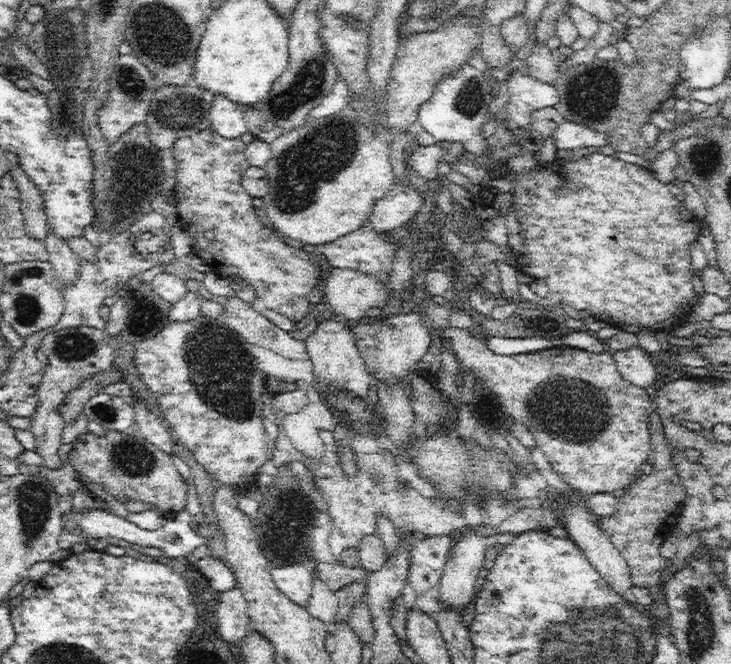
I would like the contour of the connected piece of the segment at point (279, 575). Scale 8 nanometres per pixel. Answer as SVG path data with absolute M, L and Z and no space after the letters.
M302 564L274 567L271 577L280 592L292 602L306 608L313 587L313 568Z

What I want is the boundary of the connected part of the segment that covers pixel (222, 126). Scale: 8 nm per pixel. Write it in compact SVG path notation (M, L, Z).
M224 95L210 97L209 117L211 127L224 138L238 138L246 132L244 112L237 102Z

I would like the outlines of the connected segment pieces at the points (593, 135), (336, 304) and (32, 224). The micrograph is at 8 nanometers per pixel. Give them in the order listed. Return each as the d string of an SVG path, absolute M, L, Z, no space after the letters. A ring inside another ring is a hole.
M564 119L552 134L556 150L576 150L590 146L604 146L608 135L602 131Z
M333 268L326 278L326 286L321 296L330 304L332 313L353 324L370 308L383 308L389 298L386 287L375 276L351 268Z
M14 164L9 170L14 177L18 191L20 191L21 210L24 216L24 224L28 236L36 240L44 241L48 236L46 209L39 186L20 168Z

